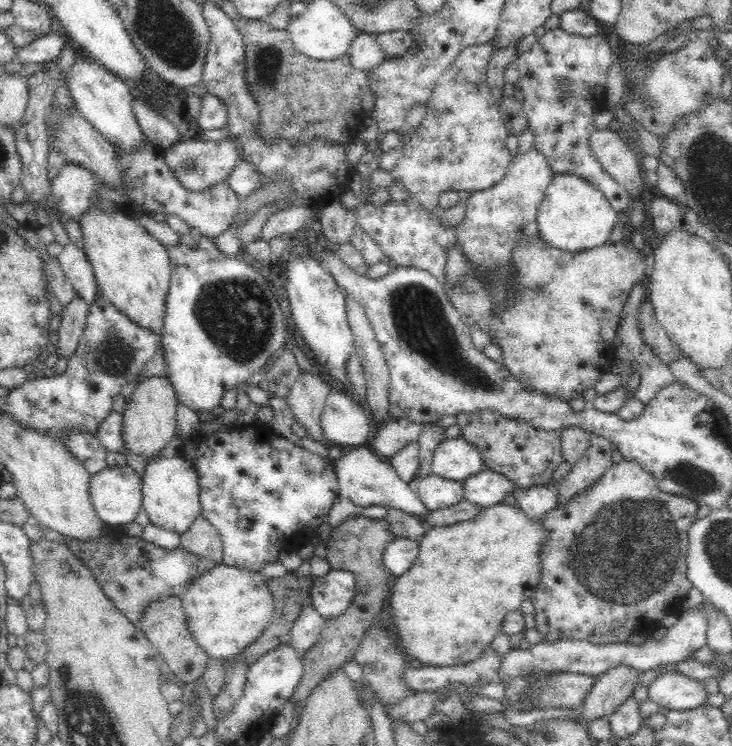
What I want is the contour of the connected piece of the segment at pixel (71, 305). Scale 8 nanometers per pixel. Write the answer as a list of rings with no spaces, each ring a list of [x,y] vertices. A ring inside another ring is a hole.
[[[82,297],[74,298],[63,308],[61,312],[61,325],[57,334],[59,341],[56,345],[56,353],[53,357],[65,357],[67,360],[74,354],[87,321],[89,304]]]

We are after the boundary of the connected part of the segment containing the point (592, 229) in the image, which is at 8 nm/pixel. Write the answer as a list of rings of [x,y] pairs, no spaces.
[[[555,174],[554,178],[552,178],[552,182],[547,186],[543,199],[537,212],[538,235],[550,246],[559,248],[562,251],[576,253],[584,252],[584,250],[590,250],[609,242],[612,230],[617,224],[618,212],[612,209],[604,193],[587,180],[575,174]]]

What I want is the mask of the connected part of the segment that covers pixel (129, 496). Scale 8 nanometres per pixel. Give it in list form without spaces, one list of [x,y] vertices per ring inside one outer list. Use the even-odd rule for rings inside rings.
[[[107,466],[91,476],[90,501],[107,525],[132,522],[142,508],[141,478],[130,466]]]

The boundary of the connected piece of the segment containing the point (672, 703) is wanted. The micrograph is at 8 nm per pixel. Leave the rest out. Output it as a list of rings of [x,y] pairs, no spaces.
[[[676,671],[661,672],[648,687],[654,705],[670,710],[696,709],[706,704],[708,693],[700,681]]]

